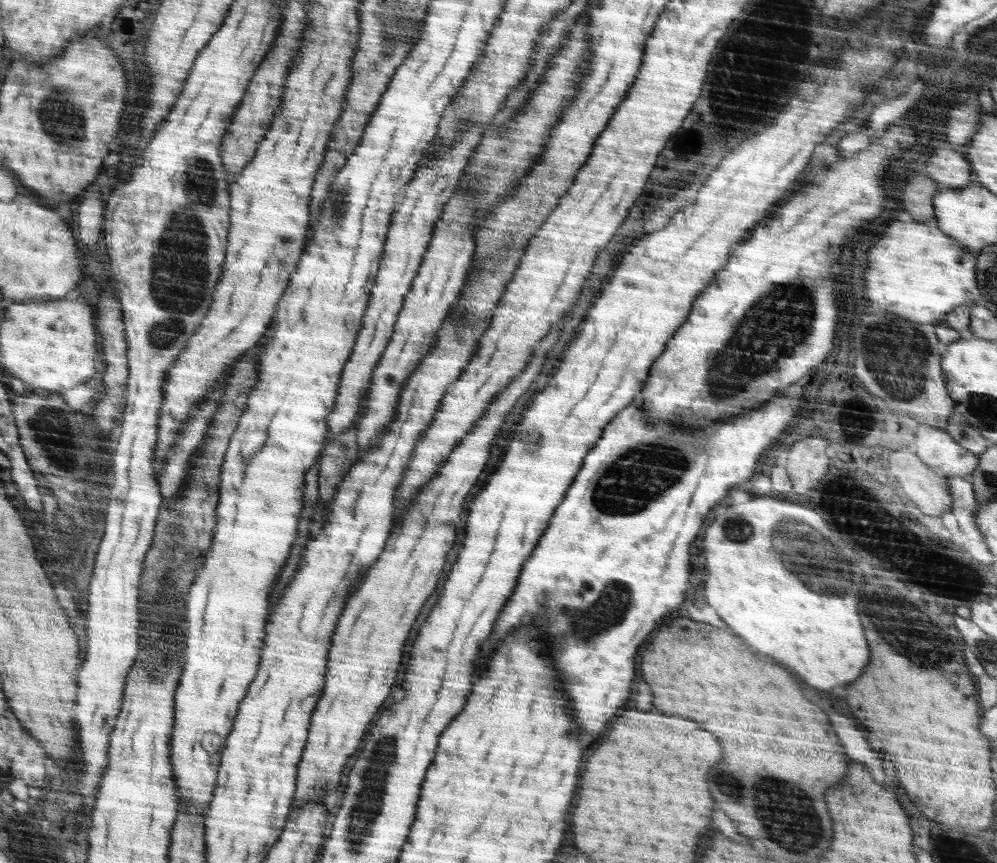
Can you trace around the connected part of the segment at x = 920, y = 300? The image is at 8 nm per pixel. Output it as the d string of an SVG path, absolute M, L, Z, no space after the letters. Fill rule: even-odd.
M912 220L912 224L890 222L880 240L868 250L868 268L862 276L864 292L870 302L878 302L878 306L884 310L896 312L920 324L935 325L944 322L946 314L952 312L952 308L960 304L972 306L972 302L980 300L980 291L976 288L975 262L976 255L964 249L957 240L950 238L941 229L916 220Z

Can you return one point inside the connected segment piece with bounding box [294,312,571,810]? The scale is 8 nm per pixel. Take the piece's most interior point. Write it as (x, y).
(364, 658)

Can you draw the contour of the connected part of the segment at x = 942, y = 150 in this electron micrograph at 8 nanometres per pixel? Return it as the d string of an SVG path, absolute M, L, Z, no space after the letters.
M940 146L926 160L924 174L940 189L955 189L976 184L971 164L964 154L952 148Z

